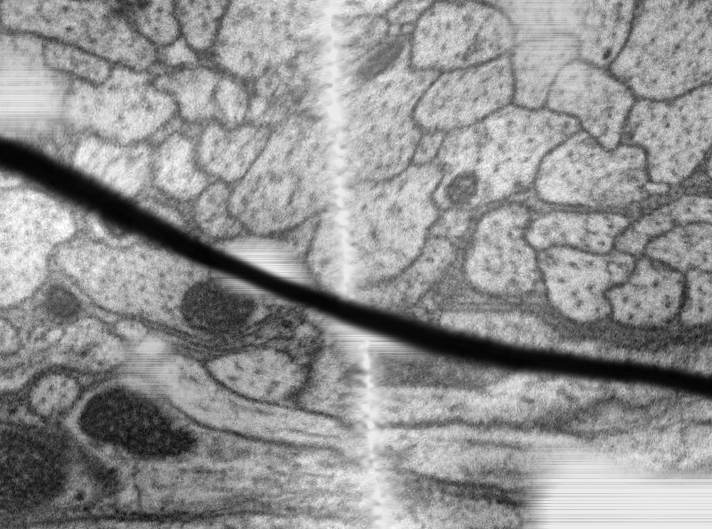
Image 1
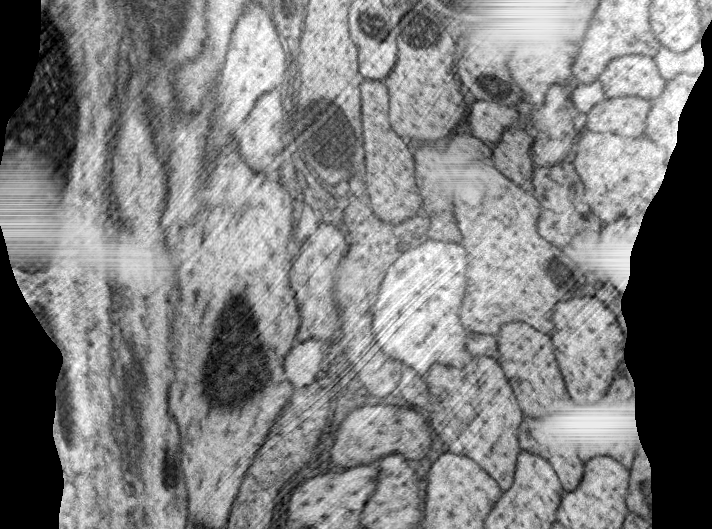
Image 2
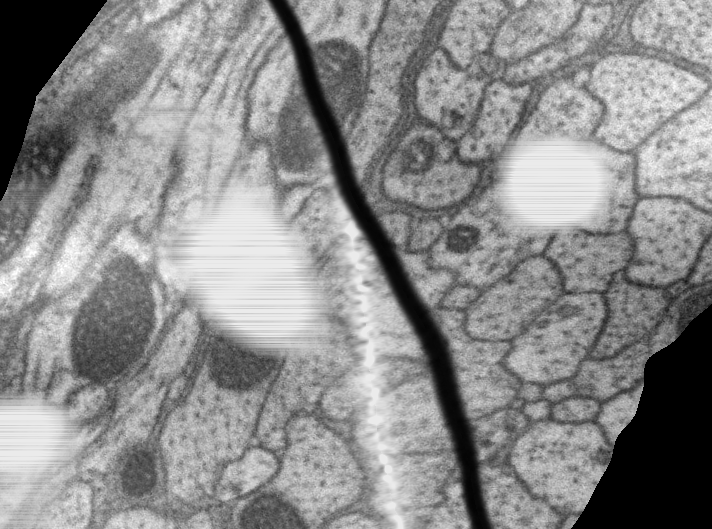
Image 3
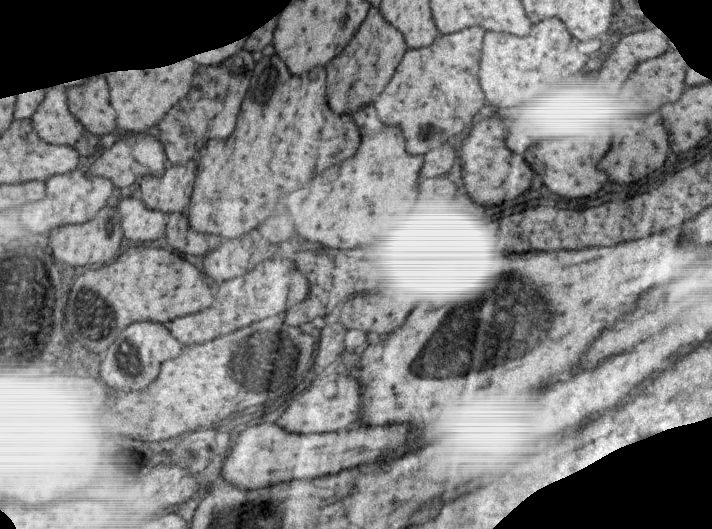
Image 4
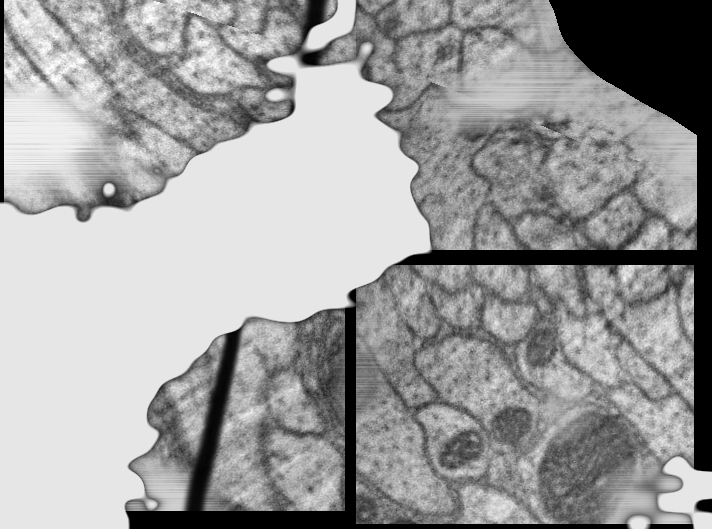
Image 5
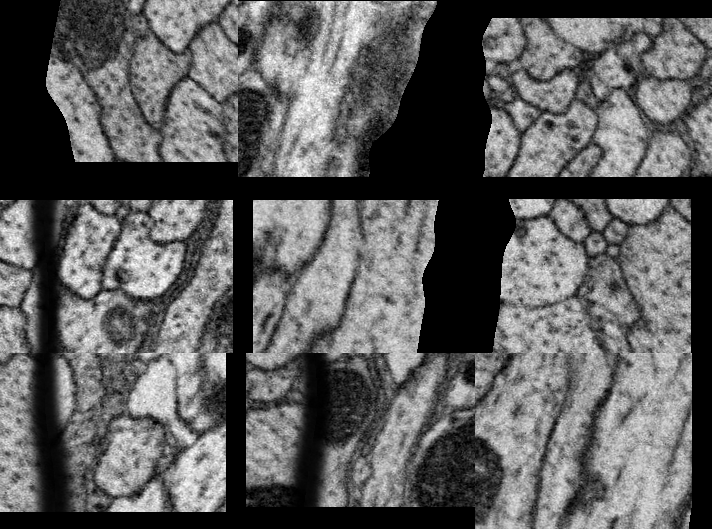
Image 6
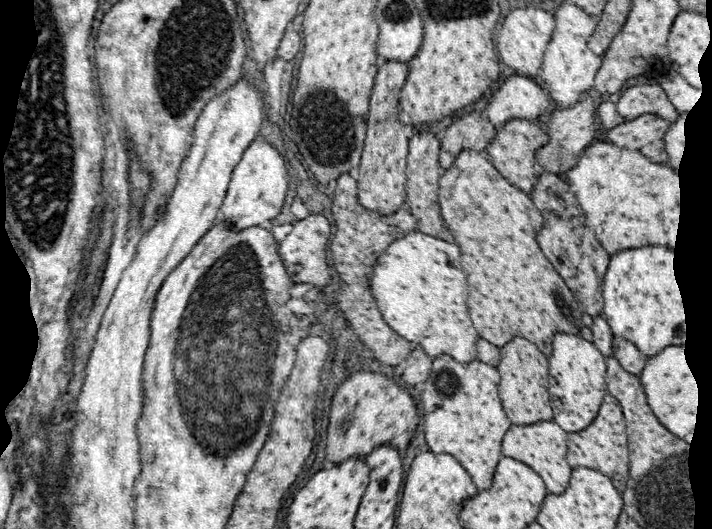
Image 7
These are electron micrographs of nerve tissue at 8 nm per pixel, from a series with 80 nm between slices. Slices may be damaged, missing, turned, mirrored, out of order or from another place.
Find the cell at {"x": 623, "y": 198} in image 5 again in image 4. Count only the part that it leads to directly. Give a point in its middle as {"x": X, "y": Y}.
{"x": 89, "y": 102}

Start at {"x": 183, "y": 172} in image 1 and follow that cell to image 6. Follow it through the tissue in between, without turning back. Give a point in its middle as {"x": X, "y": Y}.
{"x": 663, "y": 101}

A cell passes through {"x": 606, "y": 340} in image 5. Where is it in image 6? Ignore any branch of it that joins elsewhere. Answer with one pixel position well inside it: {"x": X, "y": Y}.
{"x": 621, "y": 134}

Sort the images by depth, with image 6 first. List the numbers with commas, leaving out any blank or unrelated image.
6, 3, 7, 1, 4, 2, 5

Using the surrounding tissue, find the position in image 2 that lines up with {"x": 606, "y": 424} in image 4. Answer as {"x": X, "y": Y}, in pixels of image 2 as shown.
{"x": 99, "y": 397}

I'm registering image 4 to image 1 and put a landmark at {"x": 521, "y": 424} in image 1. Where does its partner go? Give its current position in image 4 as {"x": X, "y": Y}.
{"x": 593, "y": 357}

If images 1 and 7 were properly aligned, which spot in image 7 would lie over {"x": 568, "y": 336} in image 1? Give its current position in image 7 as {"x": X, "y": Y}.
{"x": 283, "y": 504}

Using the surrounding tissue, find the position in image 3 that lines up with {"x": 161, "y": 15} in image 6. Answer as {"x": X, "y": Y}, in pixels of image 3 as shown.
{"x": 665, "y": 269}

